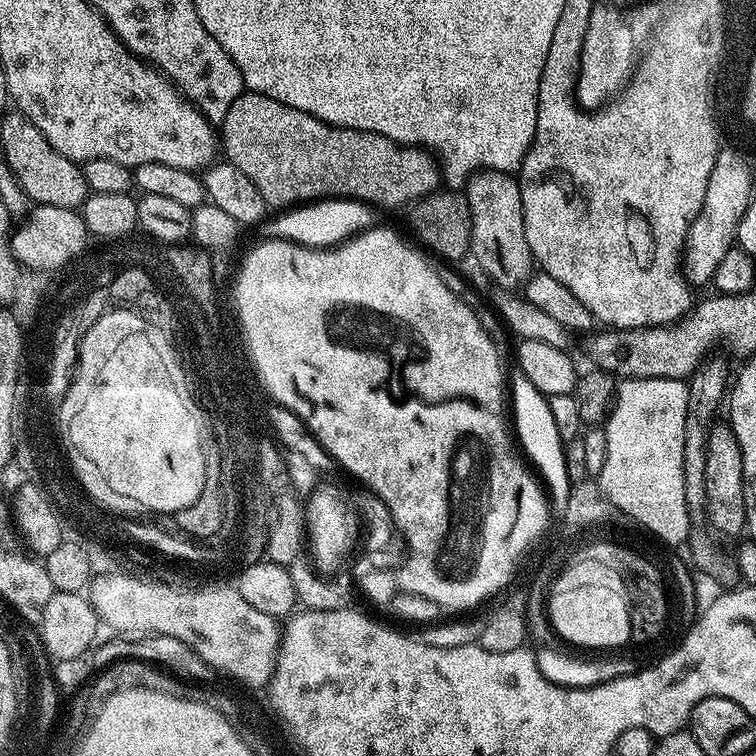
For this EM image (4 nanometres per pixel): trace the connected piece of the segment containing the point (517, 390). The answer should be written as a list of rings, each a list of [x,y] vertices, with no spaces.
[[[518,370],[513,371],[513,376],[512,373],[510,376],[510,416],[514,421],[514,436],[523,455],[530,461],[531,467],[535,469],[546,487],[551,492],[556,492],[556,508],[564,508],[564,487],[570,482],[566,474],[565,443],[559,438],[558,429],[548,405],[548,397],[543,396],[528,381],[526,374]]]

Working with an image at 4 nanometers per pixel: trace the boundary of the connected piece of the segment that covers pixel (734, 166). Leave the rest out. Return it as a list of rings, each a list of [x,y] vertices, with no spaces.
[[[727,150],[717,151],[714,170],[710,170],[710,182],[706,182],[706,198],[702,202],[702,210],[694,218],[684,243],[682,271],[689,285],[711,285],[715,281],[716,271],[726,250],[737,243],[736,231],[754,194],[752,182],[754,175],[746,170],[746,165],[737,159],[737,155]]]

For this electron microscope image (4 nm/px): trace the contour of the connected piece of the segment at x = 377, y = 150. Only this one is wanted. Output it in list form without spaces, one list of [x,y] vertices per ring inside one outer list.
[[[245,90],[241,96],[234,98],[230,110],[226,110],[226,118],[223,124],[219,125],[218,136],[222,141],[222,152],[226,155],[227,163],[238,166],[254,186],[258,186],[262,198],[268,203],[269,209],[288,210],[293,206],[306,205],[309,202],[322,201],[329,198],[337,200],[356,200],[363,204],[371,206],[373,209],[379,208],[400,208],[411,205],[413,202],[429,196],[437,191],[442,184],[442,168],[438,163],[437,157],[431,151],[425,150],[419,146],[410,144],[399,144],[397,140],[391,140],[388,135],[382,132],[367,132],[366,130],[354,130],[353,128],[335,128],[332,124],[327,124],[324,120],[319,120],[317,116],[311,116],[309,112],[298,110],[294,106],[286,106],[274,98],[266,98],[266,94],[258,94]]]

